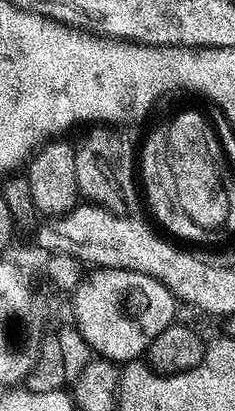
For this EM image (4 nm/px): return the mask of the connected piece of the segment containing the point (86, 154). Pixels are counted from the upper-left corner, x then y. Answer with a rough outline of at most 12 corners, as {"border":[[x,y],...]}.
{"border":[[112,124],[75,143],[78,188],[89,203],[137,213],[138,154]]}

